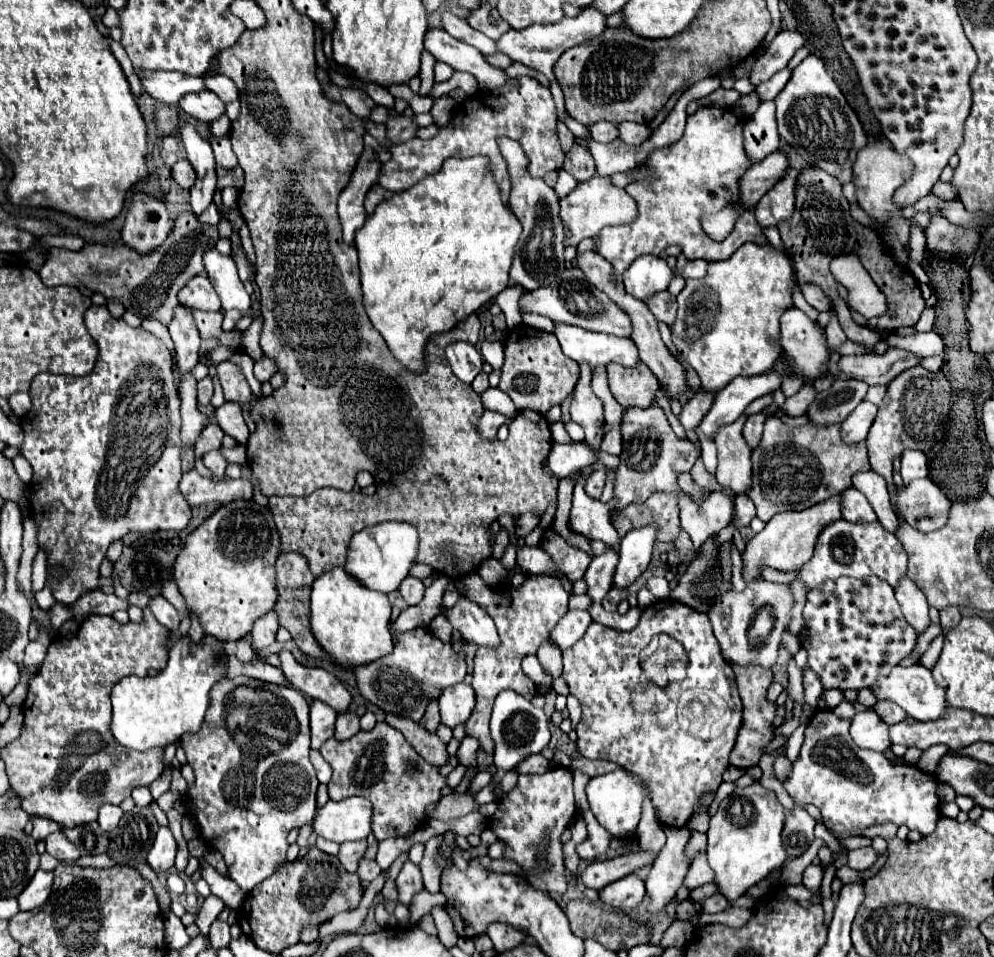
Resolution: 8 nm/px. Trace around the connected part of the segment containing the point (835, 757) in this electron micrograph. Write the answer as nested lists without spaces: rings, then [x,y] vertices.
[[[829,709],[817,711],[807,729],[799,759],[785,783],[795,803],[811,803],[821,811],[823,823],[833,833],[853,835],[871,825],[895,823],[931,835],[939,821],[937,781],[911,765],[893,765],[883,753],[861,749],[849,735],[849,719],[835,717]]]

